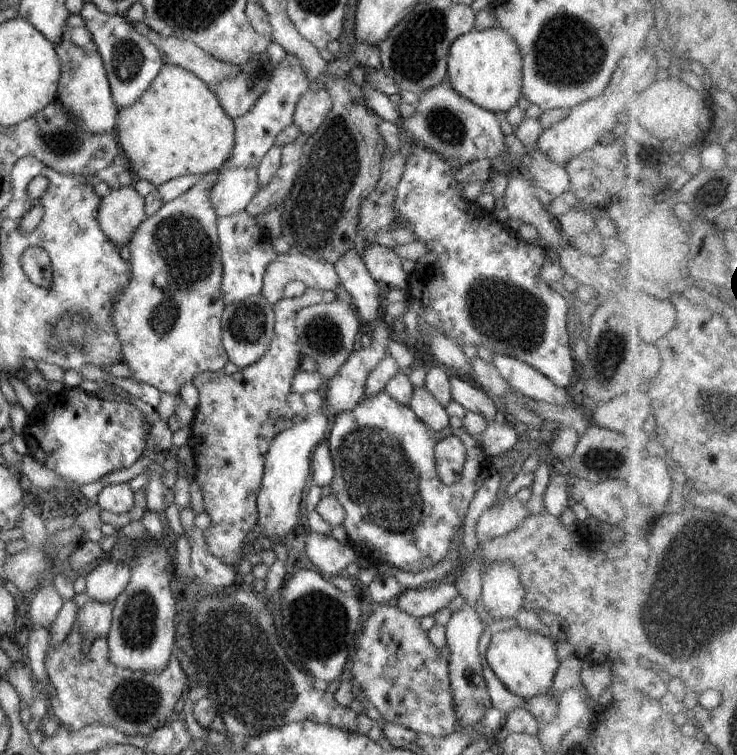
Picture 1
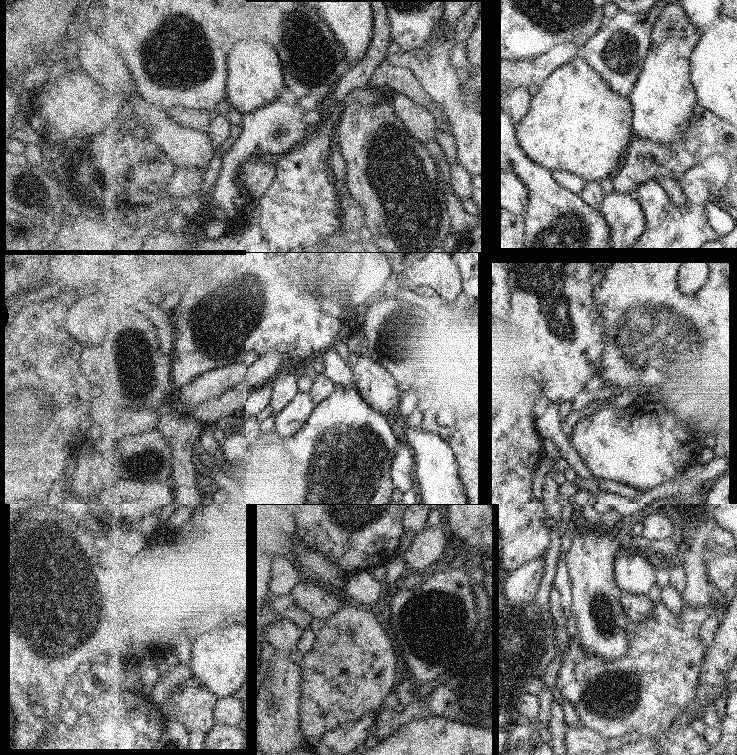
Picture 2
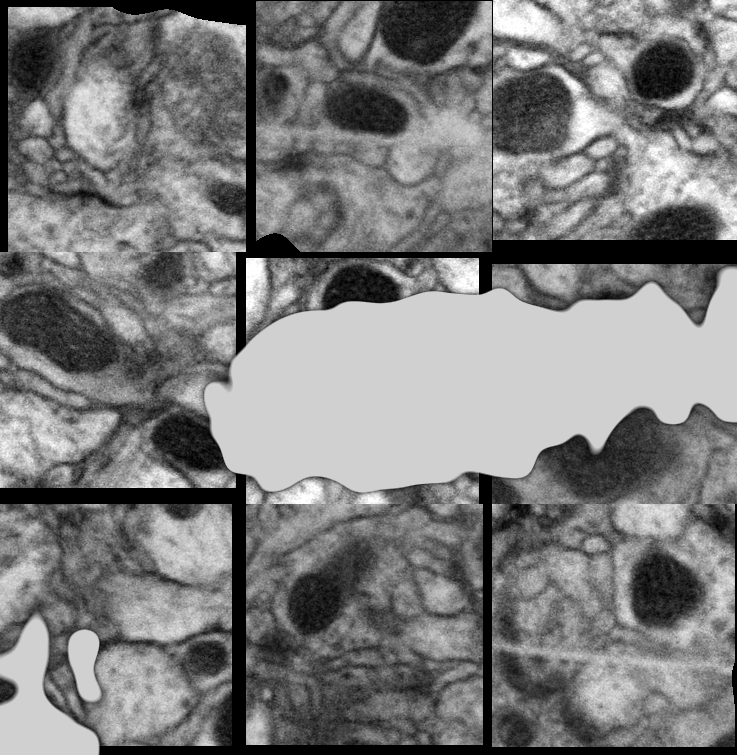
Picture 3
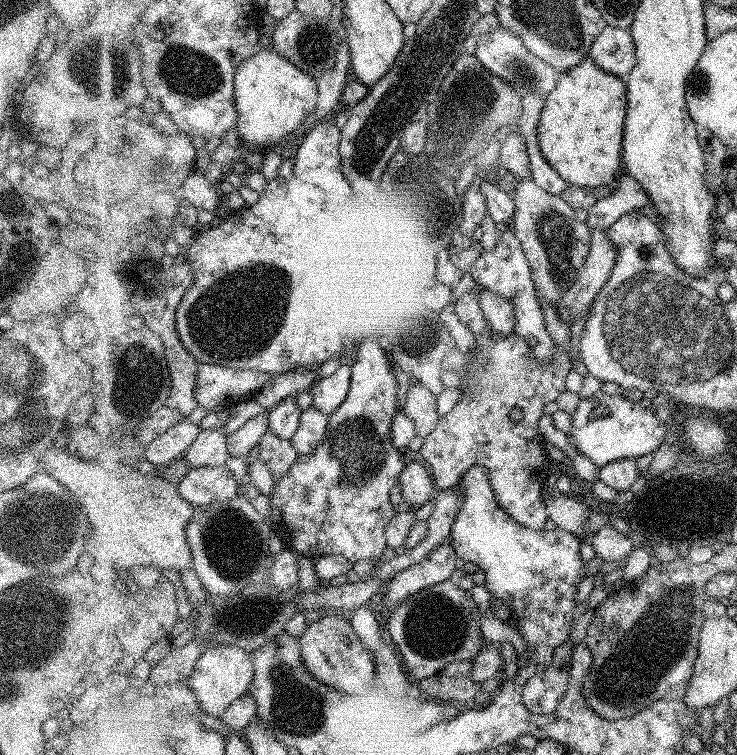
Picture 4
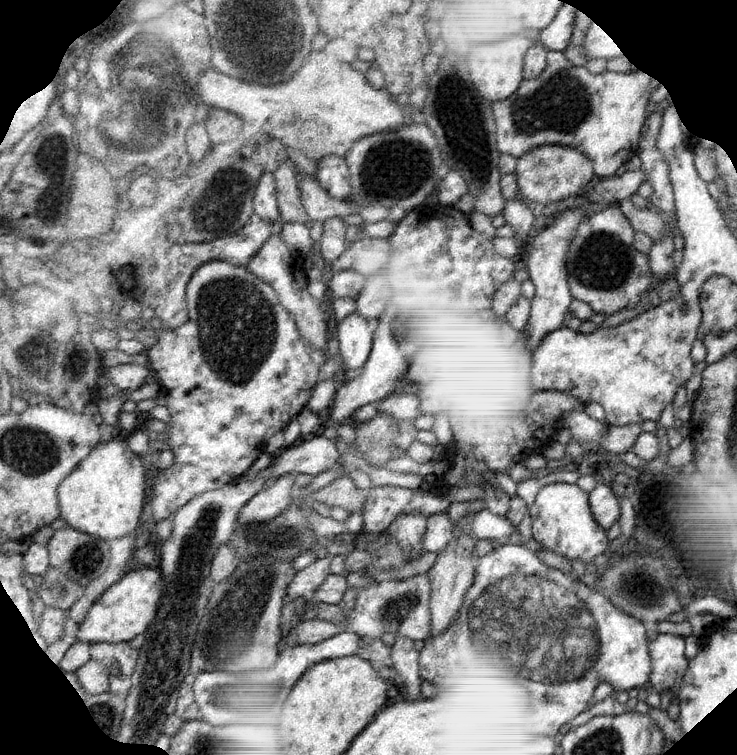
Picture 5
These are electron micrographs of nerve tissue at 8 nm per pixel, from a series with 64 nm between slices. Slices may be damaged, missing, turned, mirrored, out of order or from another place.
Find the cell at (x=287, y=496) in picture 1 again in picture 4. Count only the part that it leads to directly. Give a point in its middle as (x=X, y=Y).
(x=536, y=573)

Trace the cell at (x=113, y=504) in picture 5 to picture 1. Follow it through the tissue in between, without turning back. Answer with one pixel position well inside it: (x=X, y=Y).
(x=484, y=66)

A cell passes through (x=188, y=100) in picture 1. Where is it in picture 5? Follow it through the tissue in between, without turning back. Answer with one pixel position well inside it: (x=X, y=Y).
(x=329, y=705)

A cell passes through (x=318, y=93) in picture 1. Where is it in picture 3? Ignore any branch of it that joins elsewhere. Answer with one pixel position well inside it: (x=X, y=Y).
(x=127, y=327)

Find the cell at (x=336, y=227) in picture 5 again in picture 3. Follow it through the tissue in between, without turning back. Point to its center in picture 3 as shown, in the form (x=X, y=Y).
(x=556, y=229)

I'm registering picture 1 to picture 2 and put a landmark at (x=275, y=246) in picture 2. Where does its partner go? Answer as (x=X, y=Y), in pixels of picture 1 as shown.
(x=451, y=245)

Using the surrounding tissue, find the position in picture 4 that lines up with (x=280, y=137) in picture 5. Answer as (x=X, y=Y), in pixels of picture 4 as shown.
(x=130, y=473)

